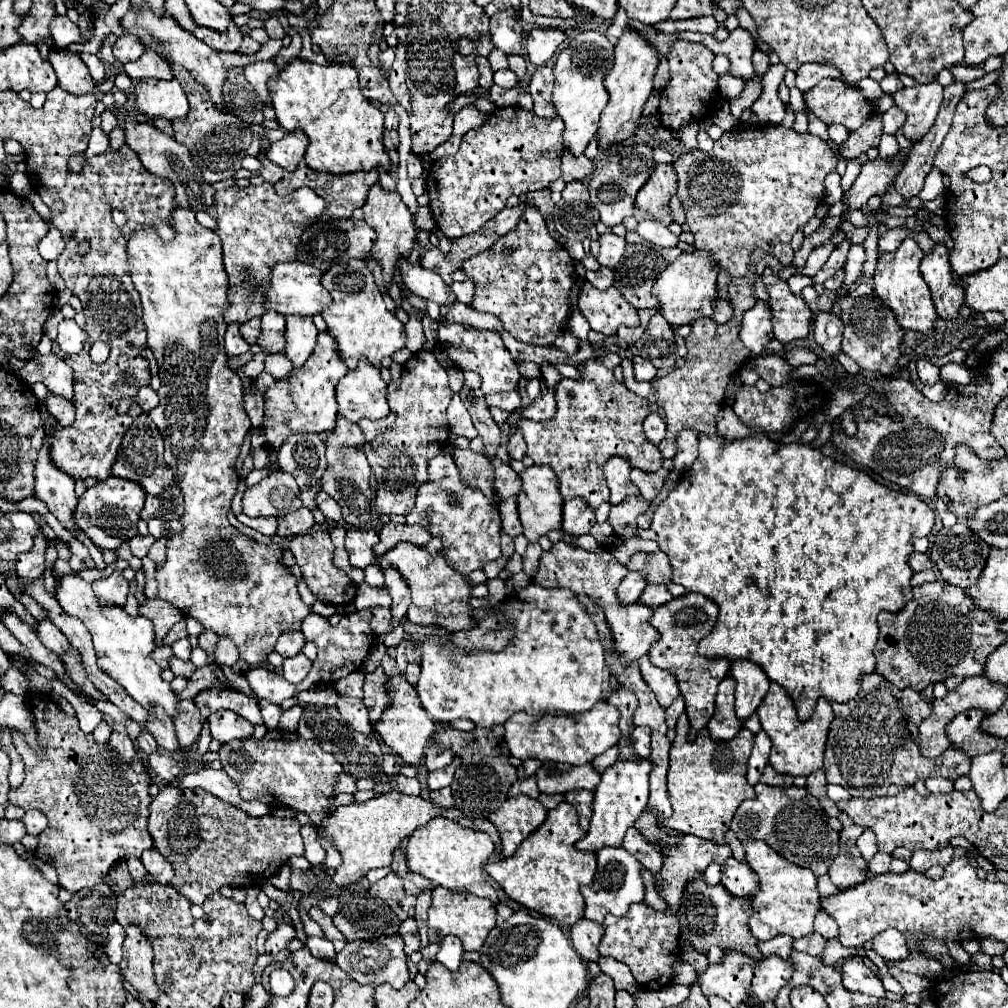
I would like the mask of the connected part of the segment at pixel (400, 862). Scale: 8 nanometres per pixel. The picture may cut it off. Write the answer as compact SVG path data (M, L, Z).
M395 850L393 852L393 862L391 862L391 870L401 876L401 874L407 874L407 864L405 864L405 854L401 850Z

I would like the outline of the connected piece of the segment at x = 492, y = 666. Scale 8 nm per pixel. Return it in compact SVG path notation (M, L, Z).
M543 588L543 620L525 614L525 604L515 606L513 616L513 638L509 644L497 654L463 654L449 652L441 648L437 638L425 642L421 646L421 680L417 684L417 694L421 706L435 722L449 722L455 718L469 718L477 726L493 728L495 724L503 724L515 712L527 712L531 716L545 714L581 714L593 708L601 700L601 682L603 682L603 666L605 652L599 642L595 624L591 622L587 610L577 602L575 594L565 588Z

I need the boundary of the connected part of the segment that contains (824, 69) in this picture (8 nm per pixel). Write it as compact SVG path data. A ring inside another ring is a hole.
M805 64L803 68L797 70L797 88L801 92L807 92L813 88L819 80L823 78L833 78L839 80L841 72L835 66L823 66L823 64Z

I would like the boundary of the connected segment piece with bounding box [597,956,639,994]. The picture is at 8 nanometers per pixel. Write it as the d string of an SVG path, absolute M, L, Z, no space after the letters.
M601 956L597 960L597 964L601 966L601 972L605 972L607 976L613 978L615 990L627 990L629 994L635 994L639 990L639 986L637 986L637 982L635 982L627 964L617 962L615 958L605 958L605 956Z

